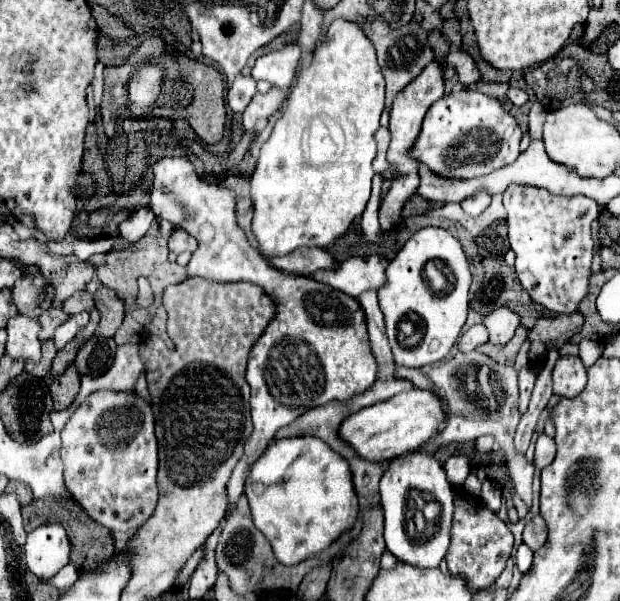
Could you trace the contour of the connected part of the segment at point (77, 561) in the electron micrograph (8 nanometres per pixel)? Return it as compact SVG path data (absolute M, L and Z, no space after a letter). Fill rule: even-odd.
M47 498L47 500L33 500L29 506L23 508L23 520L25 524L33 524L31 528L37 528L41 524L65 524L69 542L71 542L71 564L79 568L89 568L93 560L101 560L101 556L109 556L109 552L115 552L113 546L113 534L111 530L103 528L95 520L89 520L85 512L65 498Z

